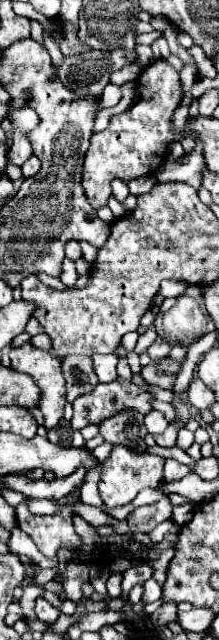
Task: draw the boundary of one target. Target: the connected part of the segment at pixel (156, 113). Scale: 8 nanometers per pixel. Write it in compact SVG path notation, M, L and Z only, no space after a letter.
M155 60L143 69L140 75L139 100L125 113L117 115L117 131L105 129L101 133L93 133L91 137L91 147L83 163L83 189L89 203L95 209L107 205L109 185L113 179L121 179L123 183L129 183L131 179L143 177L147 173L155 173L161 161L165 159L167 145L179 141L187 133L187 129L183 129L179 135L173 135L169 129L173 111L177 109L183 97L179 73L166 60Z

